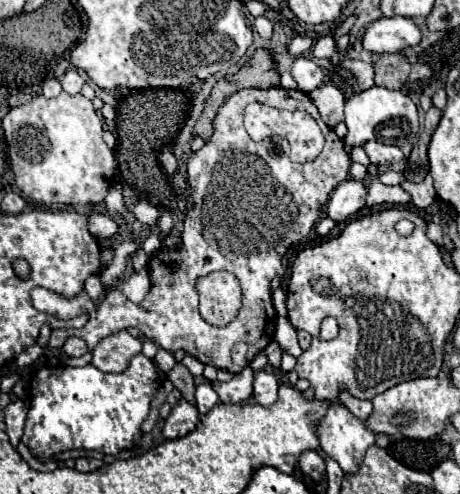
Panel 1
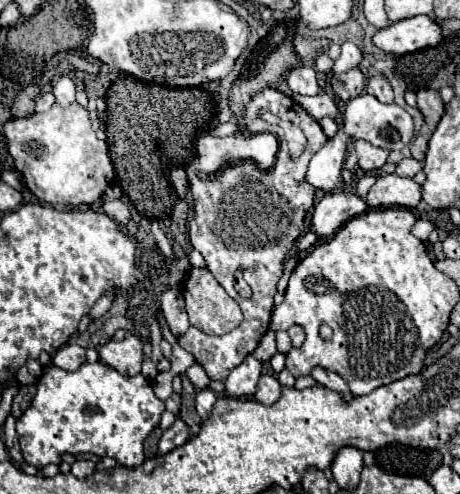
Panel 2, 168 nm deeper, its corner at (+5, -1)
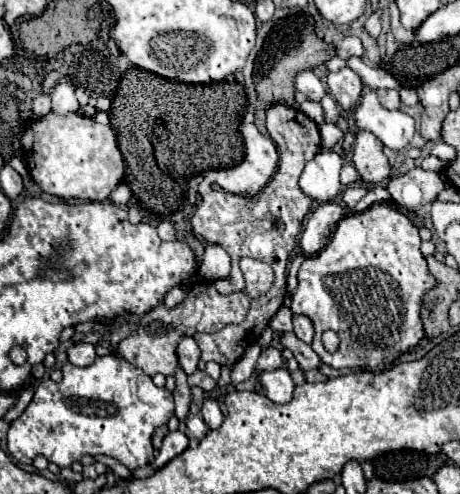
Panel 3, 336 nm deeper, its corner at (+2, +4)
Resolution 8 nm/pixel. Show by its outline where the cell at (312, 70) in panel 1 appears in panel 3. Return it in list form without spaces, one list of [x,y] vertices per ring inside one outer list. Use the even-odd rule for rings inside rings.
[[[306,69],[296,75],[296,91],[302,91],[310,101],[320,101],[326,93],[322,81],[312,69]]]

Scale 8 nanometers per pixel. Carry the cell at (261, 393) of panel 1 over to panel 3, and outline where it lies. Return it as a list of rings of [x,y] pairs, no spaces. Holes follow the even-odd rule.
[[[286,367],[262,373],[260,375],[260,385],[262,385],[262,393],[274,403],[288,403],[292,399],[294,383],[292,383]]]

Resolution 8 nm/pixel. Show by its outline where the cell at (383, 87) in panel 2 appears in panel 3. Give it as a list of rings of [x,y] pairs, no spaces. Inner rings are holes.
[[[376,89],[376,95],[378,95],[380,103],[386,109],[398,109],[400,107],[400,95],[398,95],[398,91],[392,91],[392,89]]]

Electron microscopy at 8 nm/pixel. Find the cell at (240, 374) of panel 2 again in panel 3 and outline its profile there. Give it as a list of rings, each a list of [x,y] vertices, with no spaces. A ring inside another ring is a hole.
[[[266,347],[260,357],[258,357],[258,363],[256,363],[256,371],[274,371],[278,367],[284,365],[284,359],[282,359],[282,353],[280,349],[276,347]]]

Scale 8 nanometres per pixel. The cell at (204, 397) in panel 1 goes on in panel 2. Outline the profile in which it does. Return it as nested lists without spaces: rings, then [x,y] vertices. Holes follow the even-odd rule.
[[[205,388],[205,390],[197,392],[195,406],[197,406],[197,414],[201,416],[201,420],[207,420],[211,416],[211,408],[213,408],[215,400],[217,398],[215,398],[215,392],[211,388]]]

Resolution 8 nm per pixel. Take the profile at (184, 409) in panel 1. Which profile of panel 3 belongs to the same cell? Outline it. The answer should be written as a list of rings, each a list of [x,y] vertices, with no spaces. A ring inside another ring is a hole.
[[[170,431],[164,441],[162,441],[162,447],[160,447],[160,453],[158,457],[154,459],[154,469],[166,465],[170,459],[174,459],[176,455],[180,455],[184,449],[188,447],[188,437],[182,433],[182,431]]]

